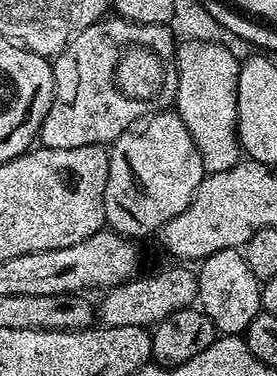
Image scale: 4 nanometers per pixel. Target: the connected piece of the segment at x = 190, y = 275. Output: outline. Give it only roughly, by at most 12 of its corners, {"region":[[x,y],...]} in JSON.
{"region":[[192,268],[108,290],[104,327],[152,327],[197,300]]}

